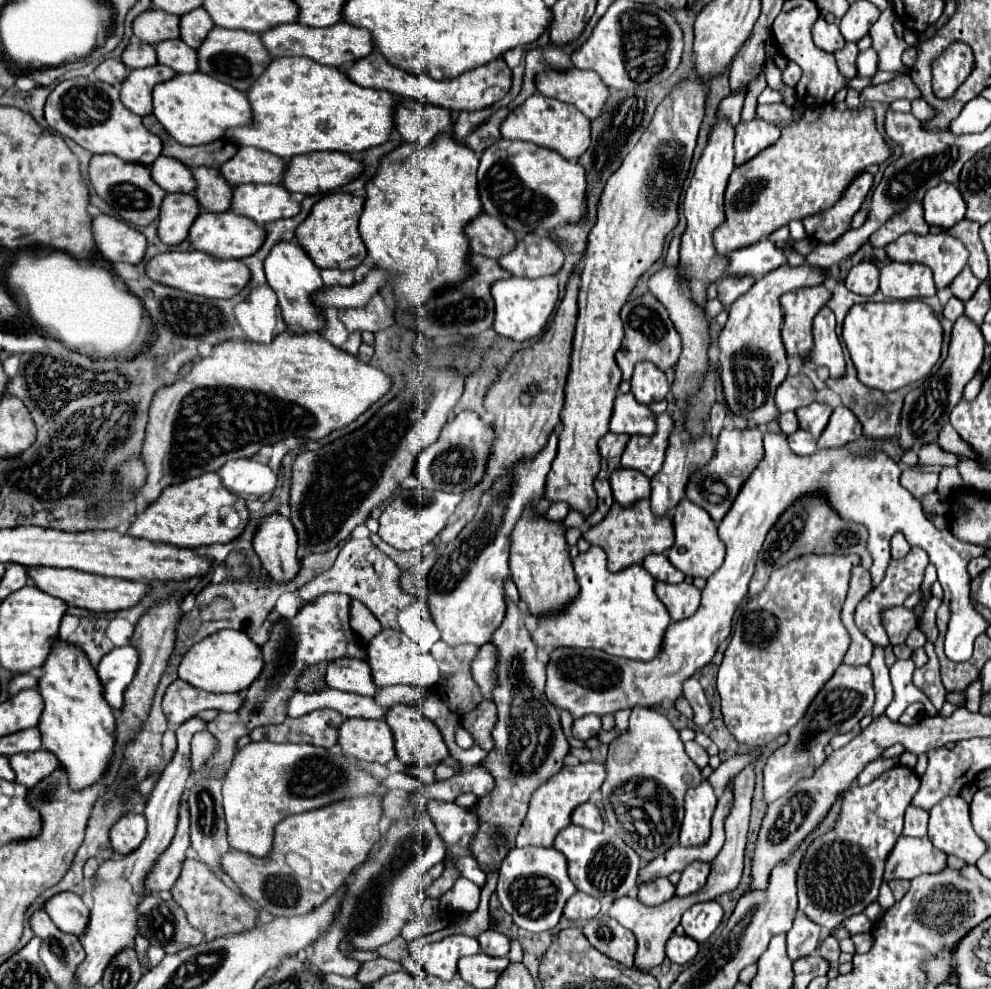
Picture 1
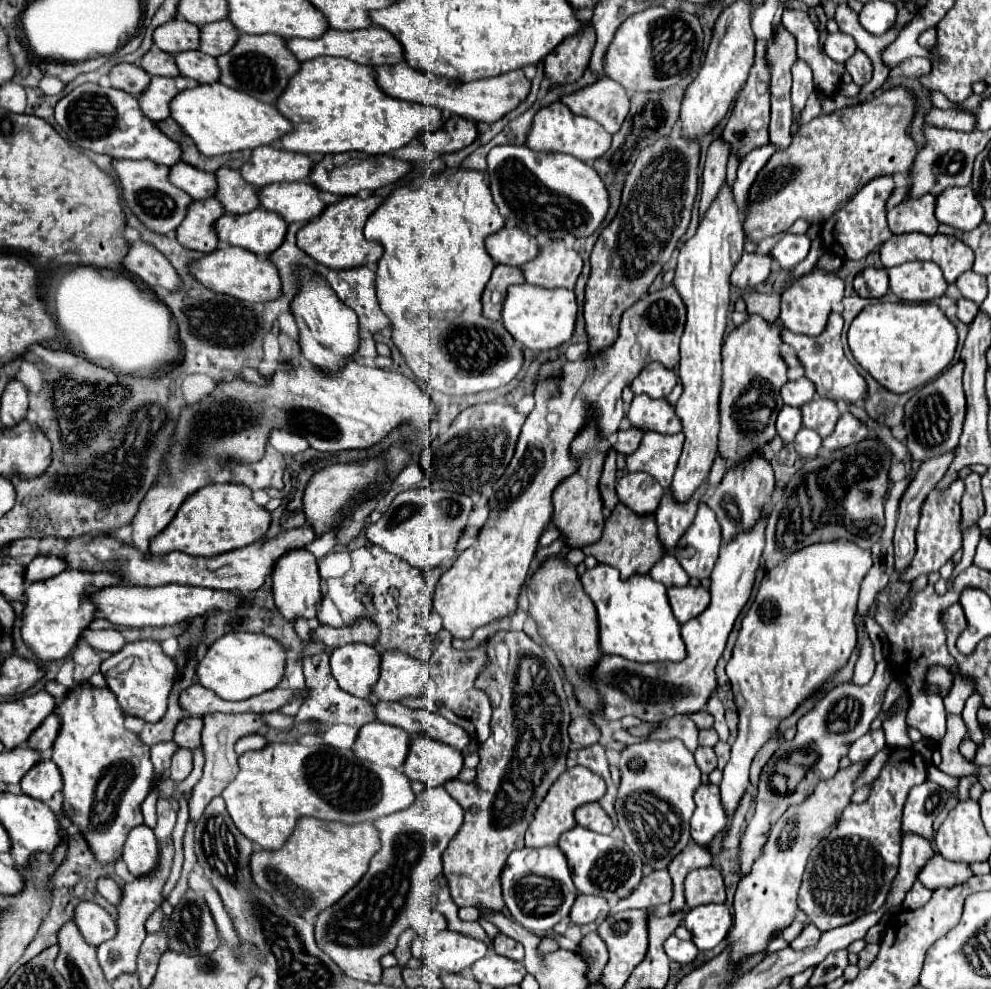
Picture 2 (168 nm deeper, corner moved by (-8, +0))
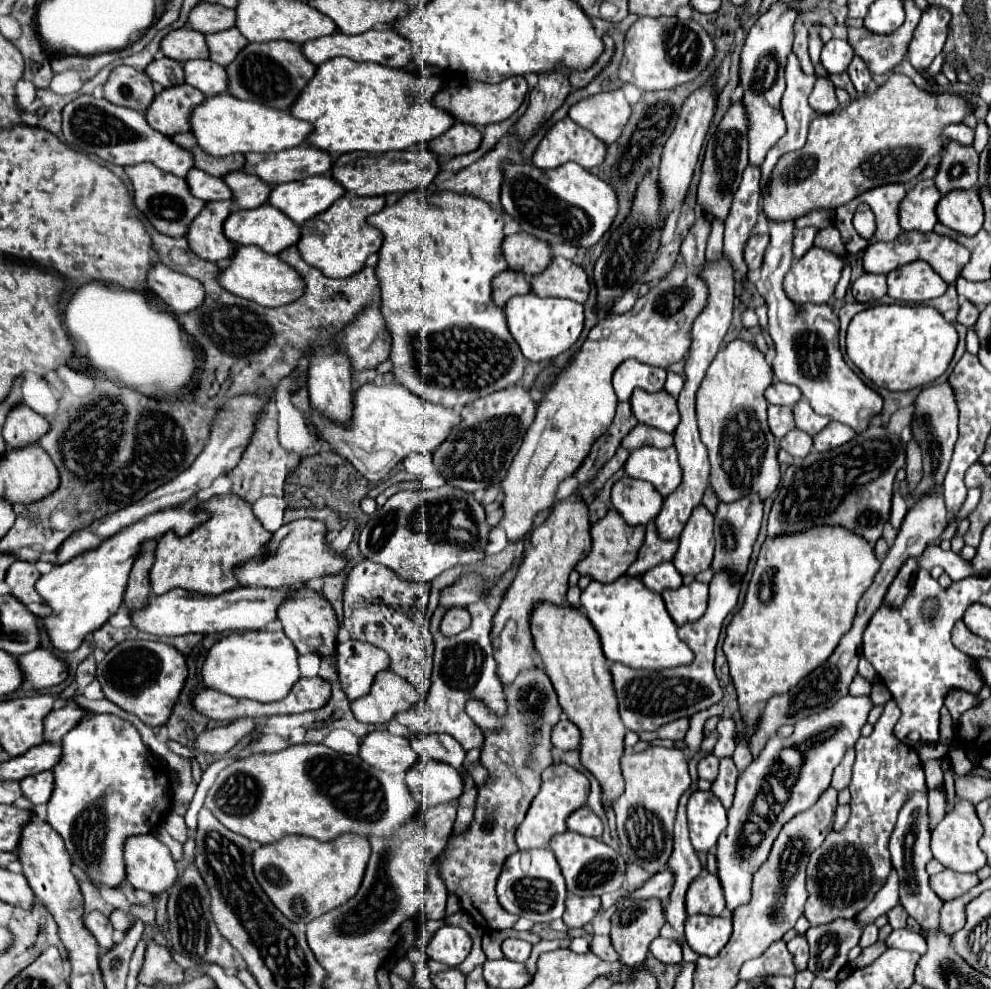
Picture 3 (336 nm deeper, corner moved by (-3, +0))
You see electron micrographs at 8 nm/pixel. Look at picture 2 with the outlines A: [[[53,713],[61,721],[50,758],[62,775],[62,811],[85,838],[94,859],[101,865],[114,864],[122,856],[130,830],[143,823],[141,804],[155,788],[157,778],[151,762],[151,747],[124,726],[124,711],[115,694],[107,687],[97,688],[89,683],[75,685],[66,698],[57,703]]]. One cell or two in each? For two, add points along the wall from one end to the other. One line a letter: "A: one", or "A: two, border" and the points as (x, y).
A: one

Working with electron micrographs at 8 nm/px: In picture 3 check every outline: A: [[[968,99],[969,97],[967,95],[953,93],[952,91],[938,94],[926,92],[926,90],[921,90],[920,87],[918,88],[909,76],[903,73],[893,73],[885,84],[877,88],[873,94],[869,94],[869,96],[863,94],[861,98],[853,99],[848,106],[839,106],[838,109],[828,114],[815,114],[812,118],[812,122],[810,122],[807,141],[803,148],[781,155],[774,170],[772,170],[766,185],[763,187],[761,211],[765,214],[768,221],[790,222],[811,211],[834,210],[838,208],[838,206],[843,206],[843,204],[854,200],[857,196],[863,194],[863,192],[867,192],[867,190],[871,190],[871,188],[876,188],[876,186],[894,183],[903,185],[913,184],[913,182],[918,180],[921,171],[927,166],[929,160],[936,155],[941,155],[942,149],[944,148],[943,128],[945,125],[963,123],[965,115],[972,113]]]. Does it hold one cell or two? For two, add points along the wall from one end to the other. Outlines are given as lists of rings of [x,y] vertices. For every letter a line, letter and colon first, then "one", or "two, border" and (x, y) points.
A: one

